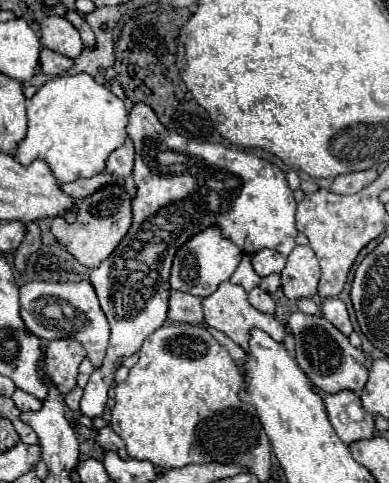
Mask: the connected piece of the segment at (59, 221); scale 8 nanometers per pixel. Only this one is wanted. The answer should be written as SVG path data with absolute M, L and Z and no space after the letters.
M122 182L116 184L108 184L102 186L100 190L96 190L94 194L74 200L74 206L78 208L78 218L76 222L66 222L62 216L56 216L52 220L52 234L56 236L56 240L68 248L70 254L76 256L76 260L84 266L96 268L102 260L106 260L116 246L120 244L120 240L126 236L130 224L132 224L132 208L130 208L130 196L124 188Z

